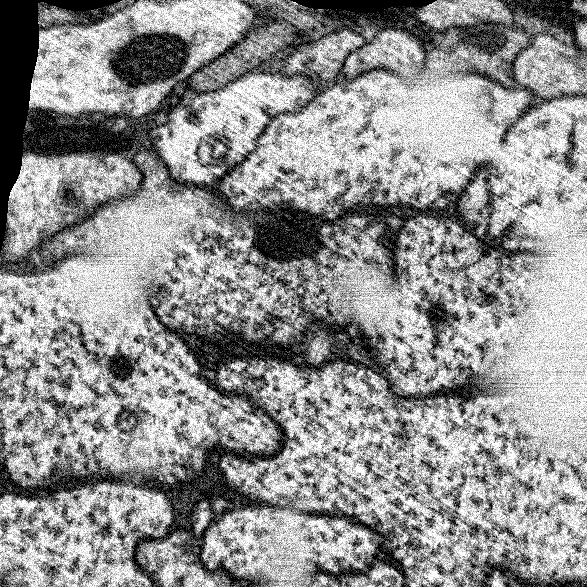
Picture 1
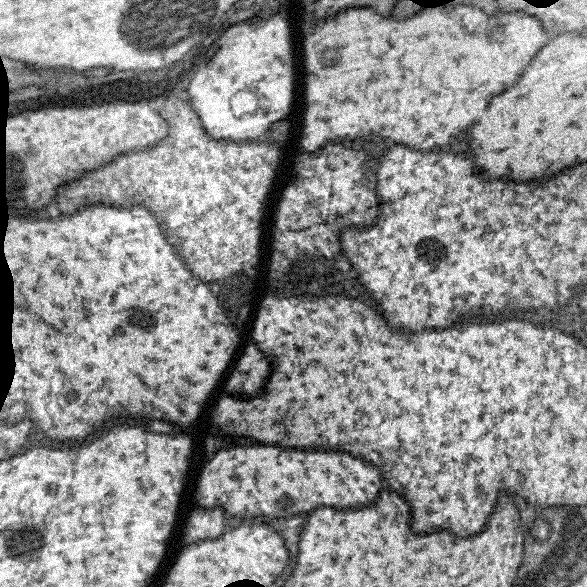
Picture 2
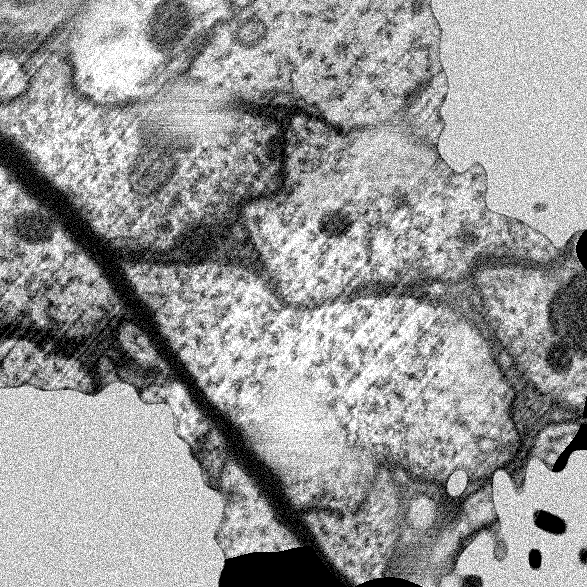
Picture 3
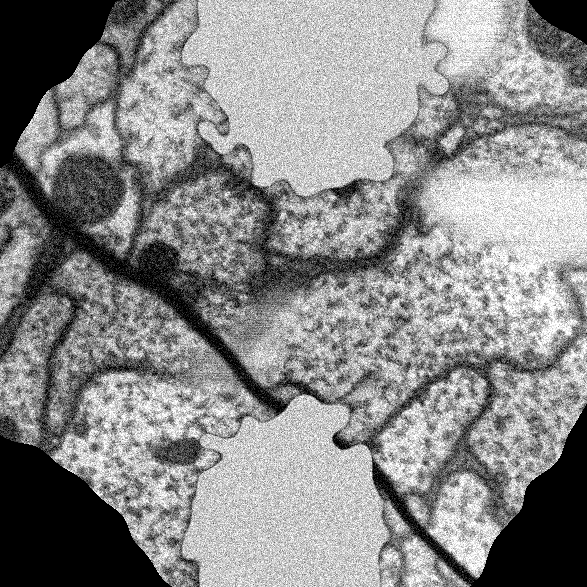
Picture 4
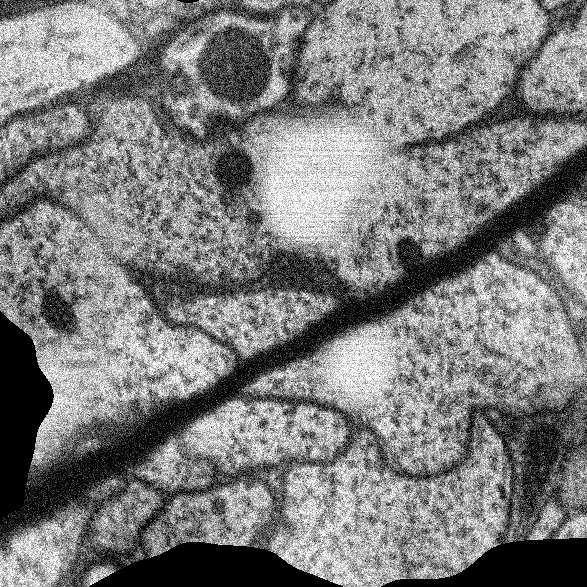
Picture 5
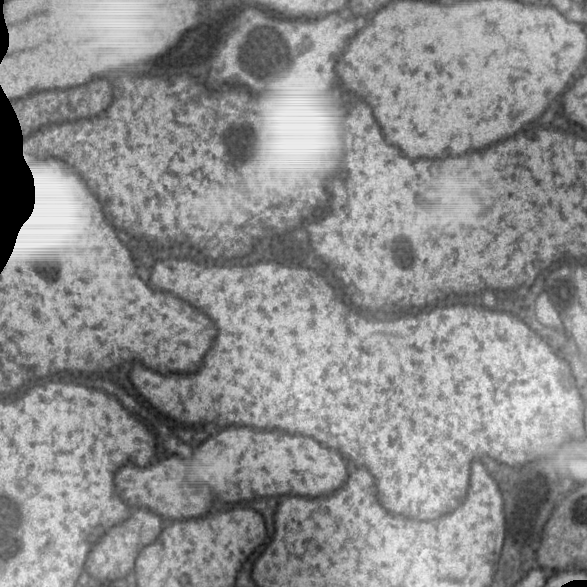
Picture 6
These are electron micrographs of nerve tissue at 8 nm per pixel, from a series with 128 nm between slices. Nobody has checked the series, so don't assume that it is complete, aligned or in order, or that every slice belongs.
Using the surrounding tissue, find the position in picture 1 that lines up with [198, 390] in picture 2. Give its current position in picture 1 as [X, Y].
[159, 434]

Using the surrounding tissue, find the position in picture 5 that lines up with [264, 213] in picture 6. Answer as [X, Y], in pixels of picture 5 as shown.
[262, 231]

